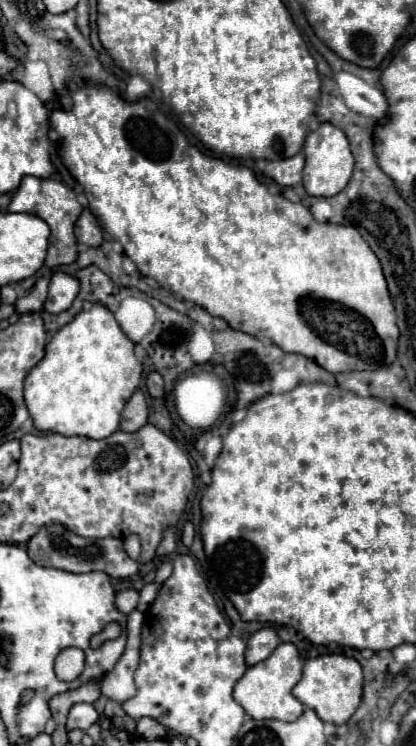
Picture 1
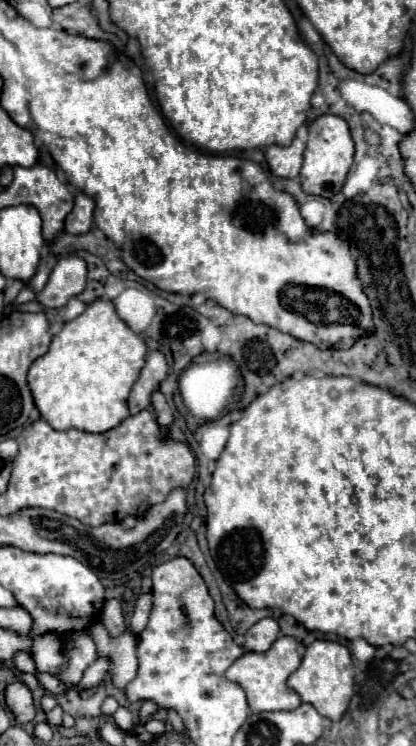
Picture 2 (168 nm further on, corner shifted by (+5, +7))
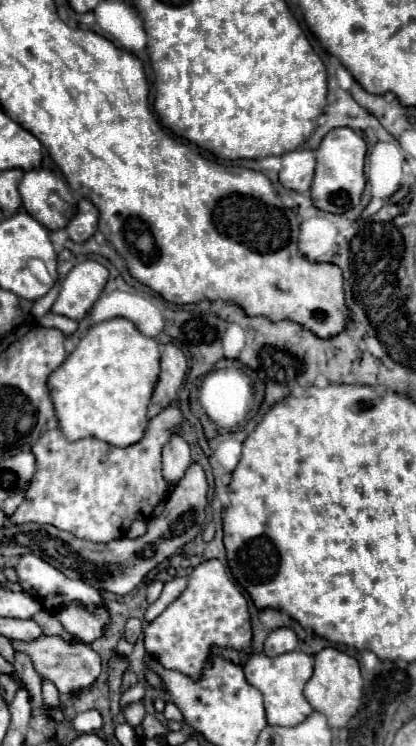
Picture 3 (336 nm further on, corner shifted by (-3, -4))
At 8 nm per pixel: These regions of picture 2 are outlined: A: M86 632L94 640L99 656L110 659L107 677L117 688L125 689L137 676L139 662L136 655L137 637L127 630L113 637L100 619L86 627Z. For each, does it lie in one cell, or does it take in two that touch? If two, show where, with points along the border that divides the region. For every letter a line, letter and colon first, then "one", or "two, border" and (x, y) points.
A: one

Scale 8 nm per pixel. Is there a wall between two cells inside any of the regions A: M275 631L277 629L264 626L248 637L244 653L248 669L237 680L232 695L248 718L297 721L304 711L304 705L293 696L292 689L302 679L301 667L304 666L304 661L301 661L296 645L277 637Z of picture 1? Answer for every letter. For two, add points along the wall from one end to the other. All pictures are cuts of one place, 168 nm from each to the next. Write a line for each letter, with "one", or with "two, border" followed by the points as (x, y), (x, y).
A: two, border (283, 641), (266, 658), (247, 667)

